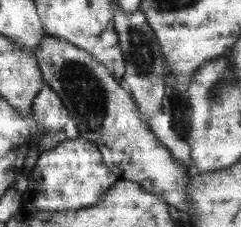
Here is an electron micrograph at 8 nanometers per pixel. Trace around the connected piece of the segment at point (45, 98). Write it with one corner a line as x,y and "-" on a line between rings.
46,84
33,100
31,117
46,131
62,131
68,122
68,110
60,95

